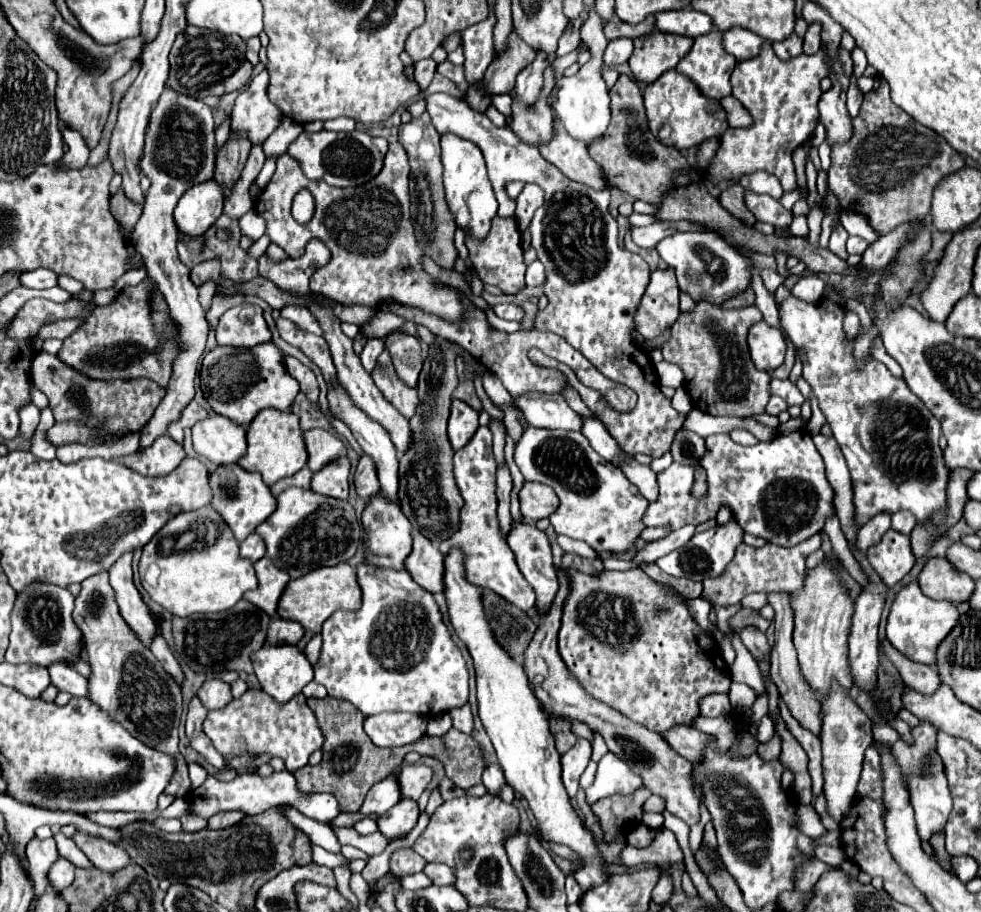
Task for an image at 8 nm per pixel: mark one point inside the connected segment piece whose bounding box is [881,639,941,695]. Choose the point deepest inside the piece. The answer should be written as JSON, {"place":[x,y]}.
{"place":[923,678]}

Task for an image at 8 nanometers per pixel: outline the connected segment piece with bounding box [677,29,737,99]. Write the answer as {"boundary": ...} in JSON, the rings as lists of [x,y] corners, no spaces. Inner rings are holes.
{"boundary":[[[713,29],[711,33],[695,37],[691,51],[679,61],[677,71],[687,75],[705,97],[723,99],[731,95],[729,75],[737,59],[723,51],[721,33]]]}

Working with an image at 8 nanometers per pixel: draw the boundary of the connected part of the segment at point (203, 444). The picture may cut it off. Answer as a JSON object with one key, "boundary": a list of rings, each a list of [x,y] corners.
{"boundary":[[[223,415],[207,417],[193,427],[193,449],[215,465],[237,463],[247,449],[245,427]]]}

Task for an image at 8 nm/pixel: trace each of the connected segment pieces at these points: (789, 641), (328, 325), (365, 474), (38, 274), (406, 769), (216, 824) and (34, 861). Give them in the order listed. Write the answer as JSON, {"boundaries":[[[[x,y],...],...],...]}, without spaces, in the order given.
{"boundaries":[[[[769,593],[767,595],[769,605],[775,609],[775,647],[771,651],[771,679],[775,681],[777,689],[779,689],[779,697],[783,699],[783,703],[789,707],[791,715],[801,723],[801,727],[805,727],[807,731],[811,731],[815,737],[821,735],[821,707],[817,701],[817,695],[811,693],[811,685],[807,685],[807,681],[803,681],[801,673],[799,673],[799,663],[797,663],[797,653],[793,647],[793,609],[791,609],[791,595],[789,593]]],[[[309,305],[309,309],[315,313],[315,317],[319,317],[319,323],[323,325],[323,339],[327,341],[329,349],[331,349],[331,357],[333,357],[333,363],[337,367],[337,377],[339,377],[339,383],[347,389],[351,401],[363,411],[367,413],[367,417],[371,417],[373,421],[379,421],[379,425],[383,425],[397,449],[399,455],[403,455],[403,449],[407,449],[407,445],[411,445],[411,427],[409,427],[409,421],[389,403],[385,401],[385,397],[379,393],[379,389],[375,389],[375,383],[371,379],[371,375],[363,369],[359,357],[353,353],[353,341],[349,337],[343,335],[341,331],[341,323],[335,319],[335,315],[327,309],[327,307],[321,307],[321,305]]],[[[363,455],[359,459],[359,465],[357,465],[357,471],[353,477],[353,485],[355,485],[357,495],[365,501],[369,501],[371,497],[375,497],[379,493],[379,481],[377,481],[375,465],[367,455]]],[[[35,269],[21,275],[21,285],[31,289],[49,289],[57,285],[57,273],[51,273],[49,269]]],[[[403,765],[399,771],[399,785],[401,785],[401,795],[419,799],[423,789],[429,785],[433,777],[433,769],[425,765]]],[[[221,811],[207,821],[207,827],[209,829],[227,829],[227,827],[235,825],[237,821],[241,821],[243,817],[245,817],[245,813],[241,813],[241,811]]],[[[51,838],[44,840],[31,839],[27,843],[27,859],[29,859],[29,871],[35,881],[35,895],[41,895],[45,889],[45,873],[59,857],[56,842]]]]}

